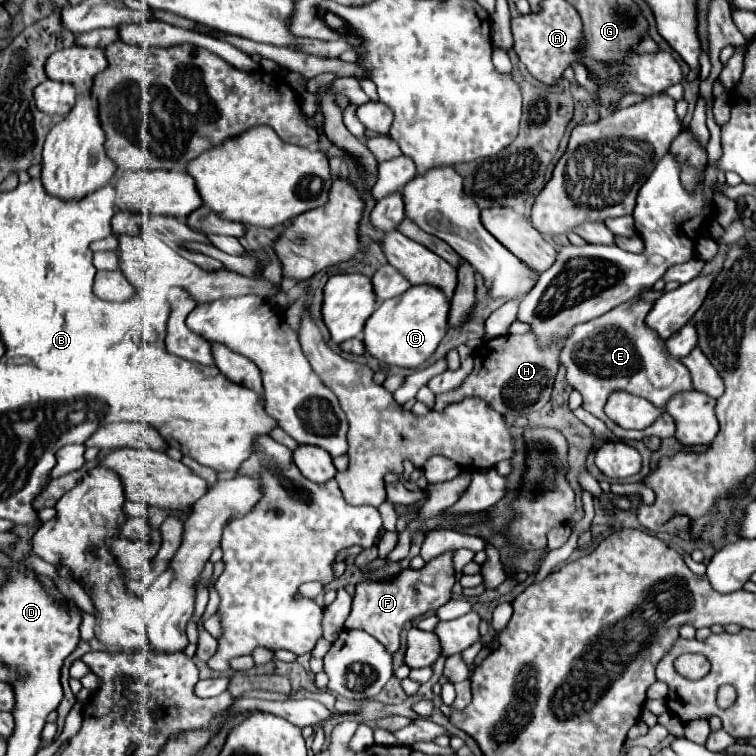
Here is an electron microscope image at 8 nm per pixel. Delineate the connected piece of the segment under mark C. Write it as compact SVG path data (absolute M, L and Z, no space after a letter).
M411 285L403 295L383 301L367 319L363 329L363 343L367 353L385 365L419 367L437 349L447 333L449 301L441 289L433 285Z

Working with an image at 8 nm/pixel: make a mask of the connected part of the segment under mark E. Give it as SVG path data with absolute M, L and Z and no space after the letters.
M635 295L633 299L613 307L611 311L575 325L567 335L565 347L559 353L559 365L565 367L565 381L583 395L583 409L605 421L605 425L621 439L643 439L651 435L657 435L661 439L673 437L675 423L671 421L671 417L661 415L643 431L621 429L603 413L603 407L613 391L621 389L631 395L645 397L657 407L663 407L671 395L693 389L691 377L687 377L687 369L683 369L683 365L675 357L671 357L665 341L645 325L645 317L651 307L653 303L643 301L641 295Z

